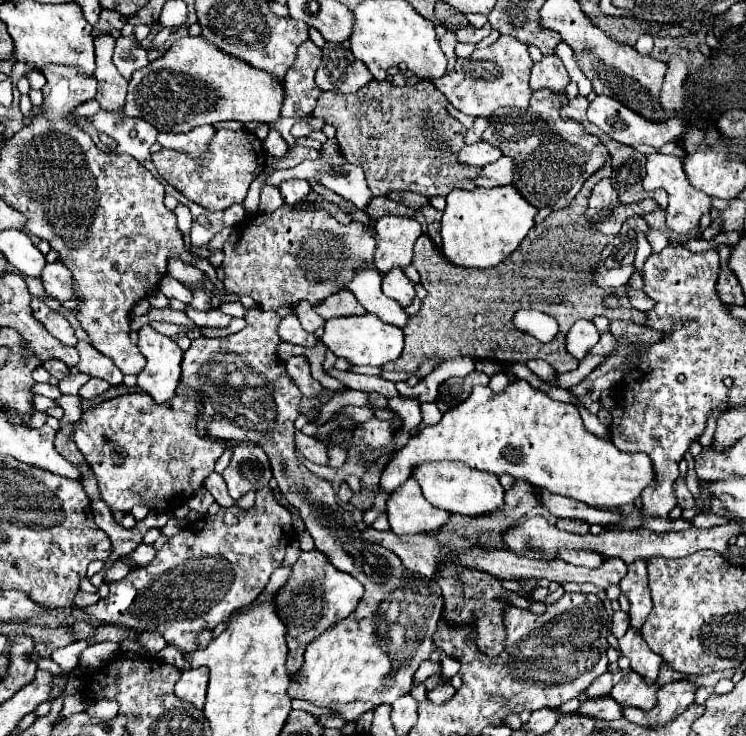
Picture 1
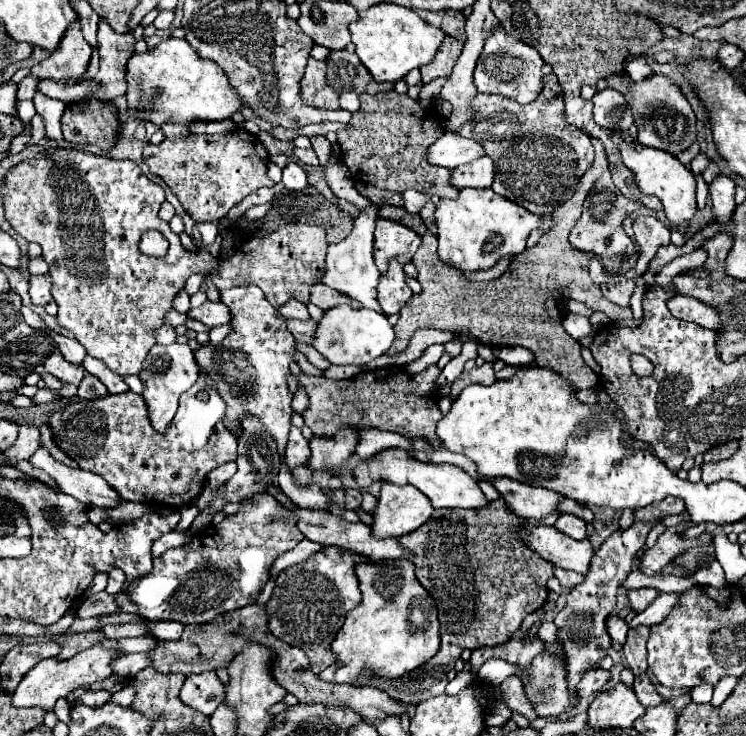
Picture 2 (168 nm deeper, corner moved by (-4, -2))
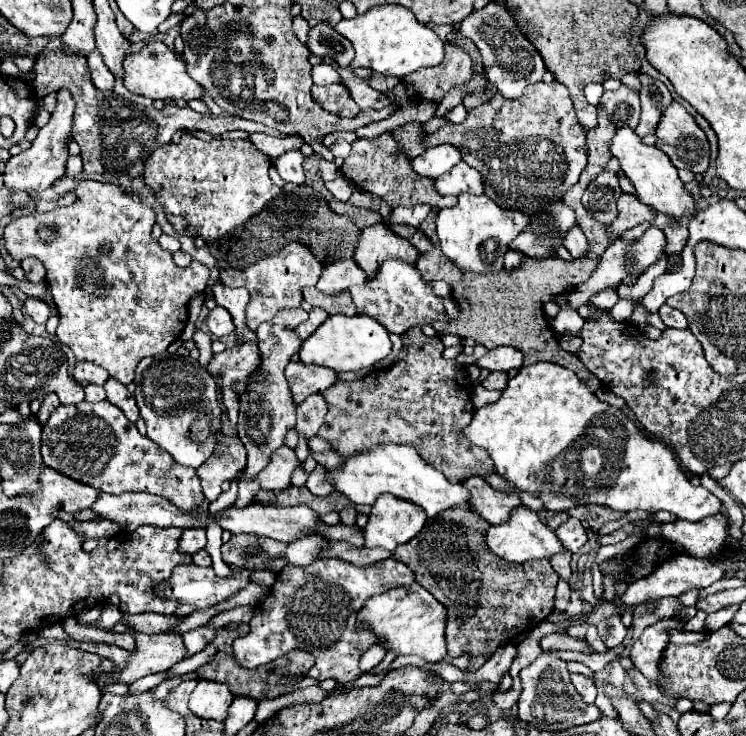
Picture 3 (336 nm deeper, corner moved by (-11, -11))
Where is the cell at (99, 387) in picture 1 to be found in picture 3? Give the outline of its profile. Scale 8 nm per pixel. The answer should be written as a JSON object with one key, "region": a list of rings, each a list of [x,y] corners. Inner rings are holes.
{"region":[[[86,385],[84,393],[86,393],[86,401],[90,401],[90,403],[106,399],[106,393],[104,393],[104,389],[100,385]]]}

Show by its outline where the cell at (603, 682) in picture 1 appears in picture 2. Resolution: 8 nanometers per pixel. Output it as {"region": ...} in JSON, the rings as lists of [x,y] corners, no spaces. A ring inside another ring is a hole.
{"region":[[[597,668],[597,670],[589,670],[585,676],[583,676],[583,680],[579,682],[579,686],[577,686],[577,694],[579,696],[593,696],[593,694],[597,694],[597,692],[601,692],[601,688],[609,682],[609,678],[611,678],[611,672],[609,670],[601,670],[601,668]]]}

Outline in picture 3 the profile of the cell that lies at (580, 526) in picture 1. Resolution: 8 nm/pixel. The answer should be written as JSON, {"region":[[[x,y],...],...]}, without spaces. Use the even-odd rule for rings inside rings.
{"region":[[[566,519],[558,531],[556,531],[560,543],[564,543],[564,547],[572,553],[576,553],[584,543],[586,543],[586,529],[578,519]]]}

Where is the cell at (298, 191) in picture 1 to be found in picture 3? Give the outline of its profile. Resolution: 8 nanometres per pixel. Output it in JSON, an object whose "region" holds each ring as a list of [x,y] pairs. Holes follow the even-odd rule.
{"region":[[[290,149],[290,151],[286,151],[286,153],[282,153],[280,157],[274,159],[274,167],[276,167],[276,171],[280,173],[280,177],[284,181],[302,185],[304,183],[302,161],[304,161],[302,151],[300,149]]]}

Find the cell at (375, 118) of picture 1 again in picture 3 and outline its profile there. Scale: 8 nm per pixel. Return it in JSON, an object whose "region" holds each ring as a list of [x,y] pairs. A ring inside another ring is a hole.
{"region":[[[384,133],[376,139],[358,139],[352,143],[352,151],[348,159],[342,165],[344,177],[348,177],[356,187],[380,197],[386,201],[392,209],[398,205],[414,207],[414,205],[432,205],[436,209],[452,207],[456,205],[456,197],[442,197],[436,193],[432,179],[420,177],[412,171],[410,159],[406,159],[402,153],[396,151],[396,141],[392,139],[392,133]]]}

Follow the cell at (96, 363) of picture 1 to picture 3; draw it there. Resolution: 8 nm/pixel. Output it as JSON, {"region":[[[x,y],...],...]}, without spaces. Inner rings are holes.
{"region":[[[110,377],[110,379],[106,381],[104,389],[106,389],[106,399],[108,399],[110,403],[114,403],[114,405],[126,415],[128,421],[136,423],[136,421],[138,421],[138,407],[136,407],[134,397],[132,397],[130,391],[126,389],[126,385],[122,385],[122,383],[118,383],[116,379]]]}

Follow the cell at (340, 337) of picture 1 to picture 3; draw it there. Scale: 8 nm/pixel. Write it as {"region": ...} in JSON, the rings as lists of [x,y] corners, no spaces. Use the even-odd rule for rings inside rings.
{"region":[[[332,315],[302,343],[298,355],[304,365],[322,365],[332,371],[360,371],[382,361],[390,351],[388,331],[378,321],[360,315]]]}

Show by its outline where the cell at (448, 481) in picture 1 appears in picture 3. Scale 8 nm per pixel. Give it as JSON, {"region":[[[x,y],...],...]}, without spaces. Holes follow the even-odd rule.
{"region":[[[376,445],[370,447],[354,457],[344,459],[342,465],[334,469],[326,469],[326,479],[332,483],[332,487],[346,495],[354,505],[372,505],[380,495],[390,493],[400,499],[408,499],[414,505],[422,507],[428,517],[434,517],[436,513],[466,505],[468,491],[462,483],[450,483],[442,475],[442,471],[434,469],[432,465],[424,463],[424,459],[418,455],[414,447],[408,445]]]}

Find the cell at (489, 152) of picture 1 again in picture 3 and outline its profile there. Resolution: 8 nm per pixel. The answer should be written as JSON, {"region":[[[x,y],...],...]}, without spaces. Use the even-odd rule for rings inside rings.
{"region":[[[438,145],[438,147],[430,147],[426,149],[422,155],[418,155],[412,161],[412,169],[422,175],[422,177],[438,177],[442,173],[446,173],[448,169],[452,169],[456,163],[460,163],[460,151],[452,145]]]}

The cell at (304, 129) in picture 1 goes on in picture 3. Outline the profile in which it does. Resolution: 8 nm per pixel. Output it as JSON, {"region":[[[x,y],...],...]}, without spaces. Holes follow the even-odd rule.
{"region":[[[254,133],[248,137],[252,141],[252,145],[266,153],[268,157],[276,159],[278,155],[286,153],[288,149],[294,149],[294,147],[302,147],[302,141],[296,137],[296,135],[288,135],[288,137],[270,137],[270,135],[264,135],[264,133]]]}

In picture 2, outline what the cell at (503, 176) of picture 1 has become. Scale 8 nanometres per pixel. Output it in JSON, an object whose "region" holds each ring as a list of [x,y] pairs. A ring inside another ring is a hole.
{"region":[[[483,156],[471,164],[453,170],[451,182],[457,188],[491,188],[495,166],[489,156]]]}

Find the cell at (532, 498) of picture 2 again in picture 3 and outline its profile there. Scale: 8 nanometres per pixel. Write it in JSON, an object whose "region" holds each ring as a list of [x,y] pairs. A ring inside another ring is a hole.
{"region":[[[470,477],[464,486],[469,490],[468,505],[472,511],[476,511],[480,517],[484,517],[488,523],[504,523],[508,521],[508,515],[514,507],[520,505],[520,499],[516,493],[504,495],[494,489],[481,477]]]}

